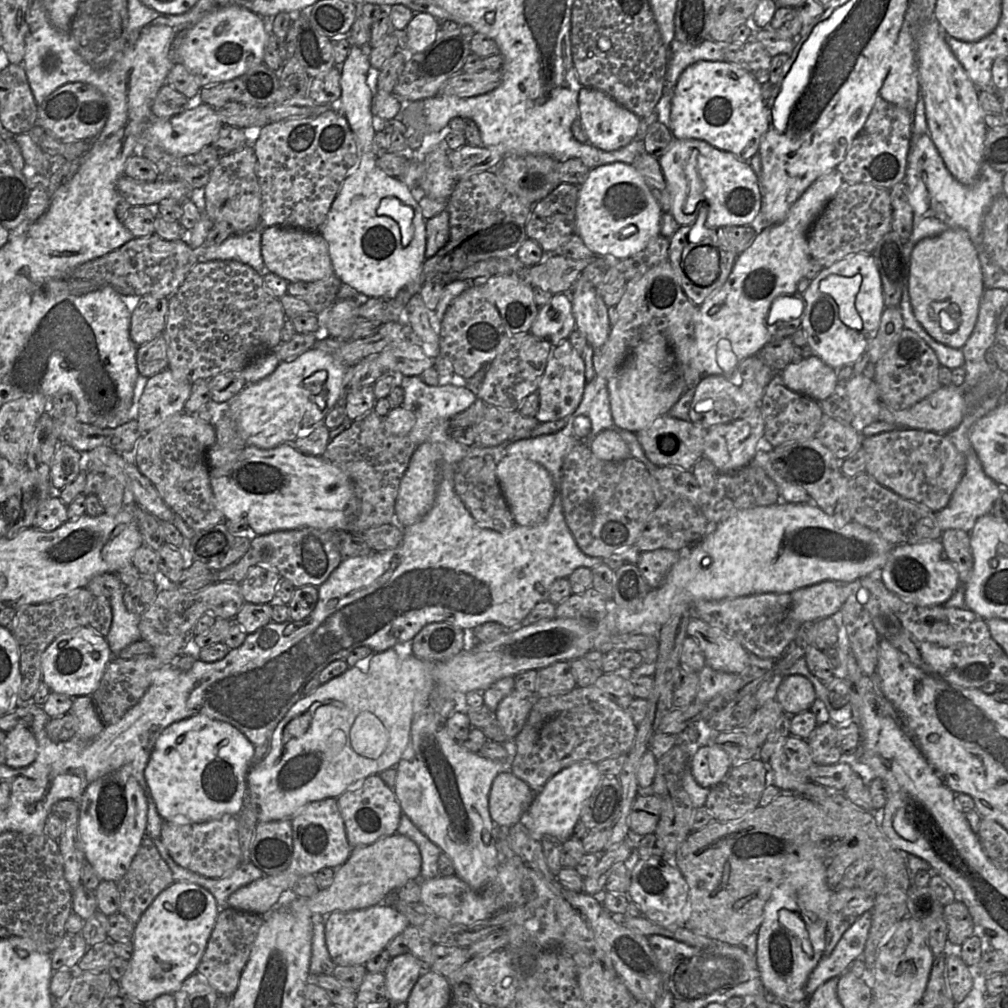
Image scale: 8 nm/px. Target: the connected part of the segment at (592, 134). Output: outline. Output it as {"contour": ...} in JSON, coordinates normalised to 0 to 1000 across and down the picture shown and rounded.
{"contour":[[[577,86],[573,94],[574,118],[583,141],[591,147],[606,151],[625,143],[633,134],[636,117],[621,108],[598,90]]]}

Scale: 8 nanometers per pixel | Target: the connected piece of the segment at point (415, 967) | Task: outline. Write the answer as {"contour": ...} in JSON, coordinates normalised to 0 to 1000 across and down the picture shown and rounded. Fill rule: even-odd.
{"contour":[[[406,945],[388,950],[381,965],[384,992],[402,995],[419,965],[414,951]]]}

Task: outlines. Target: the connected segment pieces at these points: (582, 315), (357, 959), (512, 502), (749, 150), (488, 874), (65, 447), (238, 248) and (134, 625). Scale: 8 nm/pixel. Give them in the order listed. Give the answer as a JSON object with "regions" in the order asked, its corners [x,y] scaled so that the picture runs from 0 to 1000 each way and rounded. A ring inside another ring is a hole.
{"regions":[[[[591,285],[565,290],[570,325],[588,345],[597,343],[606,328],[603,305],[593,293]]],[[[374,897],[349,904],[332,904],[320,910],[322,934],[328,951],[333,957],[361,957],[405,918],[404,911],[390,899]]],[[[503,450],[494,457],[492,469],[513,521],[531,521],[543,513],[551,494],[551,484],[546,469],[538,460],[526,456],[518,450]]],[[[693,61],[675,74],[666,98],[664,128],[669,137],[691,138],[736,160],[753,152],[762,128],[755,83],[740,69],[720,61]]],[[[427,700],[411,709],[406,738],[393,759],[393,774],[390,781],[399,807],[448,854],[451,868],[471,883],[478,882],[492,869],[495,856],[493,834],[488,832],[489,813],[485,808],[485,786],[491,771],[507,763],[511,750],[509,735],[499,739],[504,744],[501,754],[490,755],[461,743],[446,728],[443,712],[432,707]]],[[[65,439],[59,440],[51,460],[51,483],[59,488],[71,479],[79,469],[80,449]]],[[[259,223],[253,228],[232,232],[217,243],[200,243],[196,247],[197,259],[236,259],[251,266],[255,271],[262,274],[268,270],[261,259],[259,252]]],[[[123,581],[117,584],[109,594],[111,619],[105,635],[113,651],[123,643],[139,635],[139,611],[129,608],[122,597]]]]}

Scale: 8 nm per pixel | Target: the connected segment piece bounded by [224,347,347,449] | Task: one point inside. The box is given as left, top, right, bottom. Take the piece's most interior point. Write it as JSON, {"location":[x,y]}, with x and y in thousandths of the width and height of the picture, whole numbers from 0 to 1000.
{"location":[295,392]}

